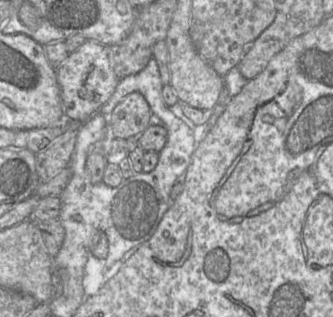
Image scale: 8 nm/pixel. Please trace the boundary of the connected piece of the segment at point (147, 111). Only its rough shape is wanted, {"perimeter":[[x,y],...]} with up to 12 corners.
{"perimeter":[[138,91],[108,116],[114,138],[139,136],[151,108]]}

